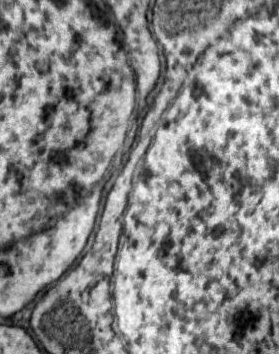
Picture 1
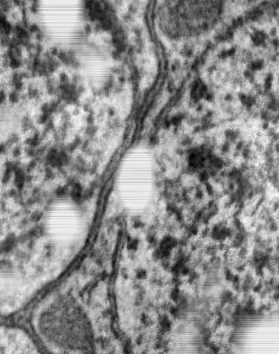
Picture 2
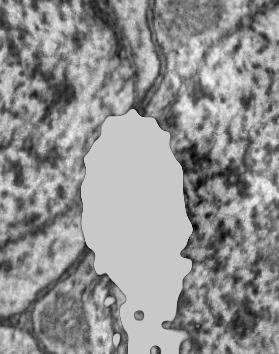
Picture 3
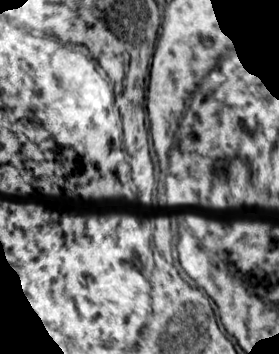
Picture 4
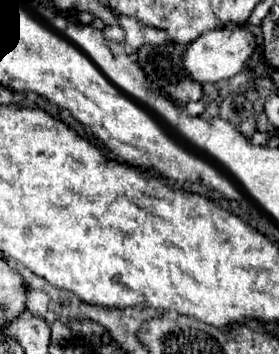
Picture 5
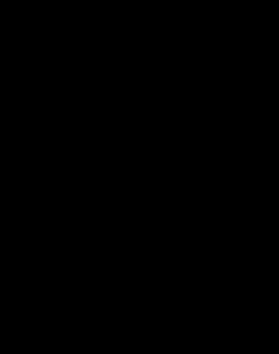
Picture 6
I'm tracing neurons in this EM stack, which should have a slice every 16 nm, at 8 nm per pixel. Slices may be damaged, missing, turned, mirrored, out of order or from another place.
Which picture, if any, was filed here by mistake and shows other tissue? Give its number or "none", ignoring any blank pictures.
5

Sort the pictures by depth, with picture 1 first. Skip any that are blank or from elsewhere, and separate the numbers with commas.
1, 2, 4, 3

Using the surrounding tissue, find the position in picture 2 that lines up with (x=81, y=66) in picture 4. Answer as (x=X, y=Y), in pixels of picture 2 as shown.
(x=124, y=317)

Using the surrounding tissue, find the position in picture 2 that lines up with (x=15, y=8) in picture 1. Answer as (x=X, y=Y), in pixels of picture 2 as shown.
(x=15, y=8)

